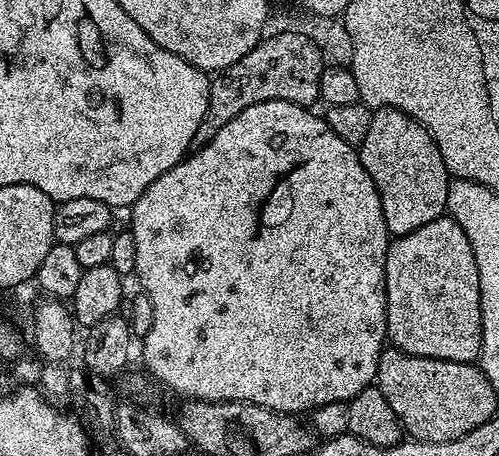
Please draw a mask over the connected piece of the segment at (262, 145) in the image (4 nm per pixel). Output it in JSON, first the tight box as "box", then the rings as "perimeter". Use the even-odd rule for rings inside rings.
{"box":[132,101,390,413],"perimeter":[[[262,101],[242,109],[238,117],[226,121],[209,143],[193,150],[174,169],[162,173],[142,197],[132,204],[135,278],[140,278],[143,294],[150,297],[152,324],[142,336],[144,363],[153,380],[165,383],[185,400],[201,399],[207,403],[253,403],[271,411],[311,413],[317,407],[353,399],[362,389],[373,386],[380,354],[388,339],[388,302],[386,301],[386,253],[390,236],[378,189],[366,173],[360,152],[351,147],[334,129],[327,118],[315,115],[315,110],[286,101]]]}

